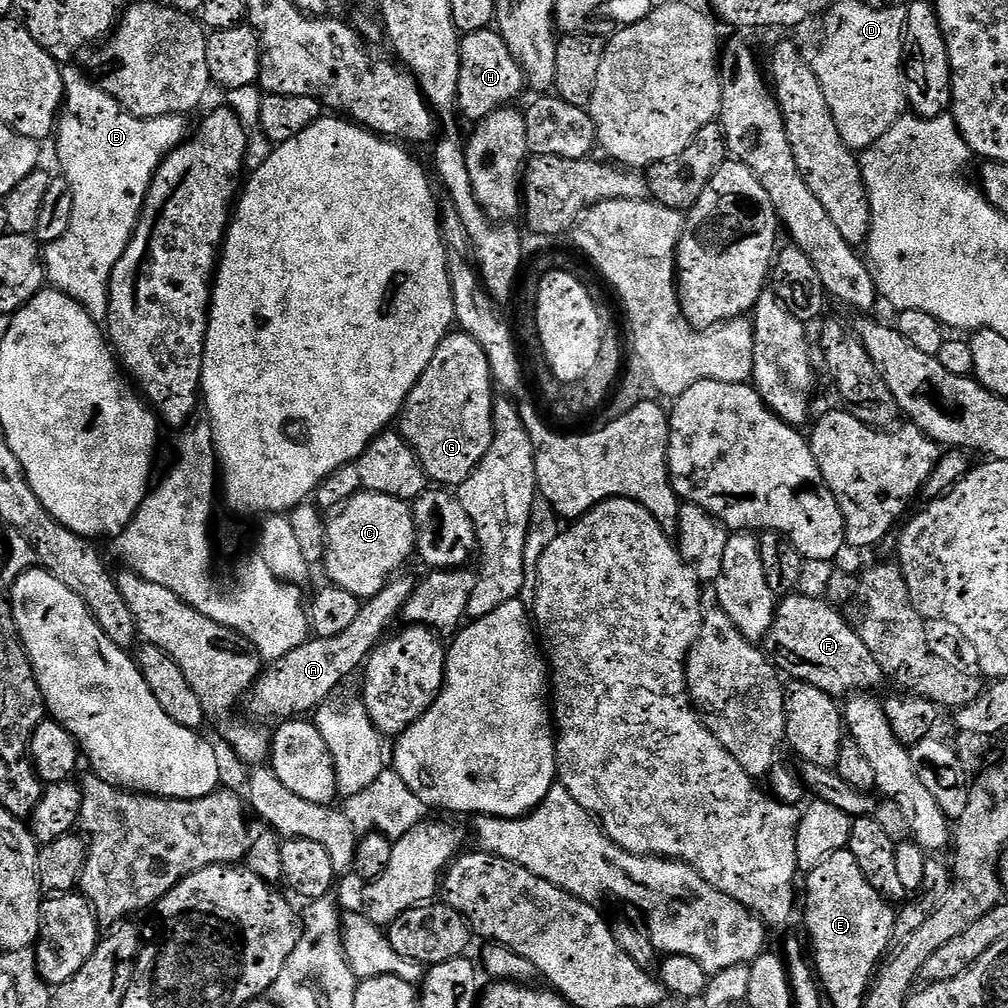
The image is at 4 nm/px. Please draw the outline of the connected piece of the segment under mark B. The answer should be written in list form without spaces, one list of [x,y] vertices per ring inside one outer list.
[[[76,68],[63,69],[64,102],[58,116],[58,127],[54,132],[56,152],[60,155],[59,171],[66,178],[66,182],[70,182],[73,213],[70,215],[70,226],[66,234],[43,245],[42,259],[47,283],[74,298],[100,322],[108,315],[108,283],[114,266],[118,258],[122,258],[132,237],[132,231],[140,221],[140,211],[144,208],[144,199],[156,168],[185,135],[185,117],[179,115],[142,118],[130,114],[113,96],[103,92],[99,84],[81,72]]]

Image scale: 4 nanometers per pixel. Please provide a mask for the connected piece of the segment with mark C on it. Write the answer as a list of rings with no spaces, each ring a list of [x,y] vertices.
[[[360,490],[357,491],[357,493],[357,496],[350,497],[349,500],[346,501],[345,504],[333,514],[332,517],[327,517],[327,528],[325,530],[325,554],[322,561],[322,568],[325,568],[325,570],[328,571],[328,576],[332,579],[329,581],[331,581],[335,587],[346,590],[350,594],[357,596],[361,601],[365,601],[371,600],[372,597],[377,596],[377,594],[383,590],[386,581],[397,575],[397,573],[403,569],[400,567],[402,567],[403,564],[411,558],[411,556],[414,556],[414,553],[416,552],[416,520],[412,516],[412,504],[409,503],[409,501],[399,500],[393,496],[378,494],[377,492],[370,492],[367,490]]]

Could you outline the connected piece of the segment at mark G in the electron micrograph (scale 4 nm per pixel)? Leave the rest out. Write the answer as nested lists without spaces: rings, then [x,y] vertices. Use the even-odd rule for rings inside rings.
[[[449,331],[404,399],[398,417],[398,431],[420,459],[429,481],[459,486],[476,468],[492,441],[493,399],[492,371],[482,346],[467,332]]]

